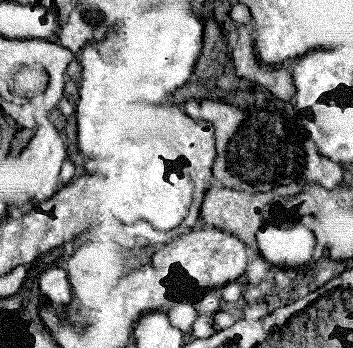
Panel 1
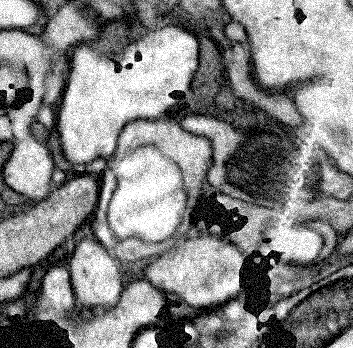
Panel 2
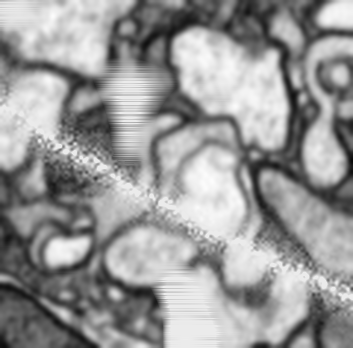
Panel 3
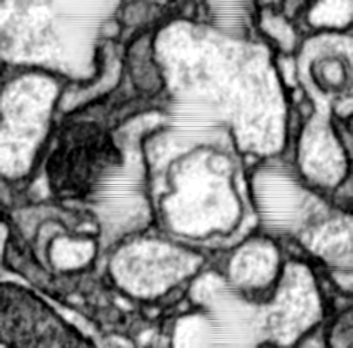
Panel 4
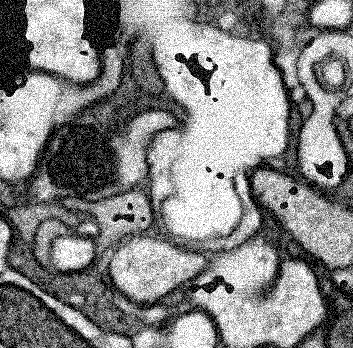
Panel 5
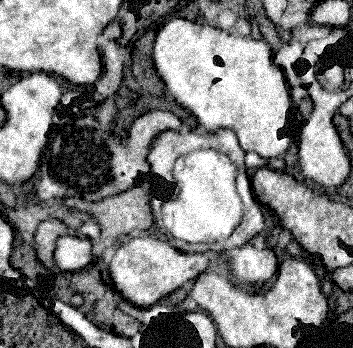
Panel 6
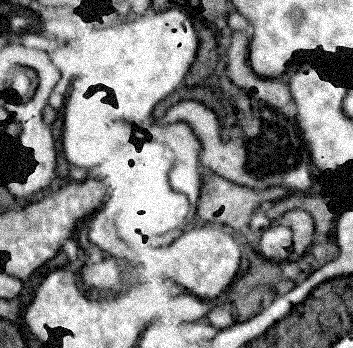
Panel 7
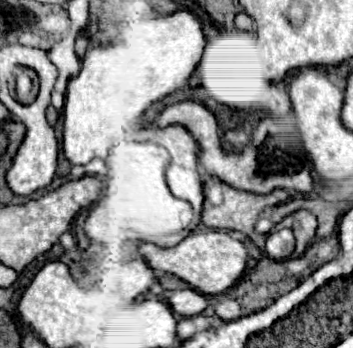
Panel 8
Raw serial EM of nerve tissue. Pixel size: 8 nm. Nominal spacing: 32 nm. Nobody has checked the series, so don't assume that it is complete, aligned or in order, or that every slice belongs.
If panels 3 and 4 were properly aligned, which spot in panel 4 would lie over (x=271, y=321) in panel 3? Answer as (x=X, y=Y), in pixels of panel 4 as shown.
(x=280, y=321)

